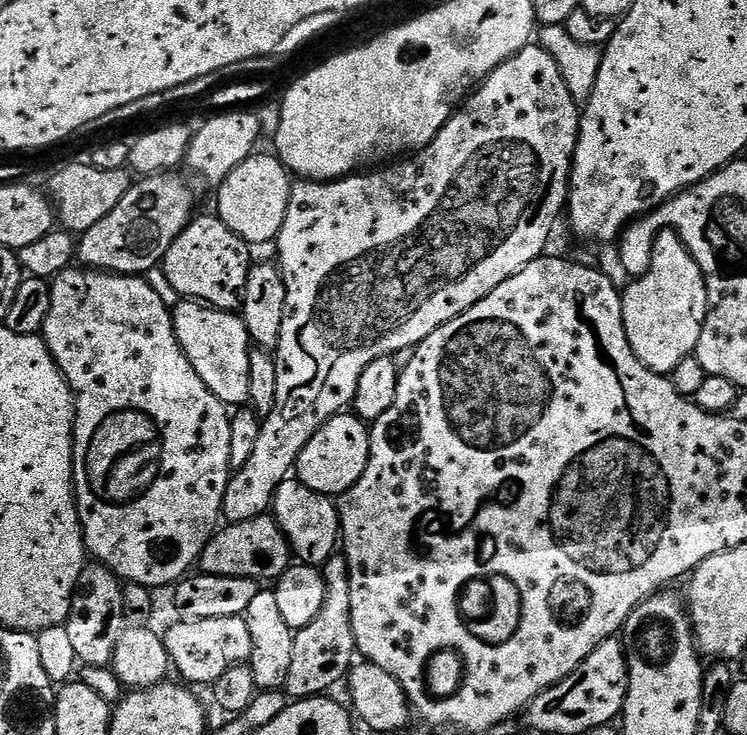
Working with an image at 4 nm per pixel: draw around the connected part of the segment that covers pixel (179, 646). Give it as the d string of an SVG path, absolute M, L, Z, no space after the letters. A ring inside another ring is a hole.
M227 616L226 618L206 618L205 620L179 621L169 632L163 633L164 645L173 669L180 671L179 679L189 685L215 684L226 670L239 664L248 664L252 658L250 642L250 626L246 626L243 616Z

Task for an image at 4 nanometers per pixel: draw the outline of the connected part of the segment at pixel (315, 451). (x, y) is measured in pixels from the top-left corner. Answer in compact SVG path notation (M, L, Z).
M355 414L331 416L306 442L302 454L296 459L295 479L301 480L310 490L323 496L339 498L350 486L362 478L370 454L370 428Z

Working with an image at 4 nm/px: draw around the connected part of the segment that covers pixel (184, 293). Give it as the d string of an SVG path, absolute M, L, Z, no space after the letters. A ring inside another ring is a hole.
M197 215L189 220L182 234L178 234L178 238L174 238L174 242L166 250L162 267L166 278L170 278L170 286L174 286L181 298L198 300L210 308L220 308L224 312L236 312L244 303L246 278L254 263L253 249L242 237L234 234L234 230L230 230L230 226L226 226L226 222L222 222L219 215L211 215Z

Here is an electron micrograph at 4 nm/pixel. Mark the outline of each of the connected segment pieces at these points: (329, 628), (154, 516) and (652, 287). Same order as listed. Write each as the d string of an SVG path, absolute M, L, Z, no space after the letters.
M337 554L322 566L326 582L326 602L318 612L318 618L310 626L295 629L294 654L290 657L290 674L286 674L283 691L293 701L309 700L311 696L331 693L336 683L347 677L358 653L354 642L354 626L350 622L350 578L348 558Z
M69 266L56 275L51 281L51 286L50 314L46 314L42 339L44 345L50 350L54 362L62 370L66 382L72 387L72 395L76 397L76 422L72 426L72 486L76 493L76 509L80 515L80 526L84 529L85 549L87 549L91 555L93 552L93 554L96 555L93 557L95 557L99 563L107 566L115 576L120 577L121 581L129 584L141 584L144 588L151 590L164 588L167 584L169 584L169 586L175 585L193 571L194 565L199 561L202 550L208 545L210 537L217 531L218 525L222 520L224 495L226 494L226 486L228 485L228 477L230 475L230 426L232 422L229 409L208 389L206 382L202 382L202 378L198 378L198 374L194 370L191 360L188 359L188 355L182 350L182 346L176 337L174 322L172 321L172 308L166 302L162 302L162 298L158 298L158 290L154 290L154 286L150 286L150 282L143 275L122 276L118 272L93 270L87 266Z
M659 232L652 247L652 257L646 274L635 277L622 292L622 318L626 326L626 338L634 354L650 371L670 374L684 358L695 353L707 317L708 287L698 262L680 241L677 232Z

